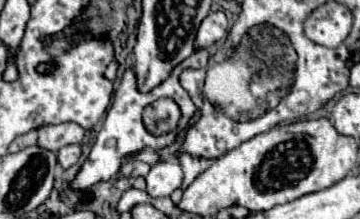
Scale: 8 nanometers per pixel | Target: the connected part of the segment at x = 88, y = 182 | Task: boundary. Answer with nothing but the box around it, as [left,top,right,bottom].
[73,49,209,189]

